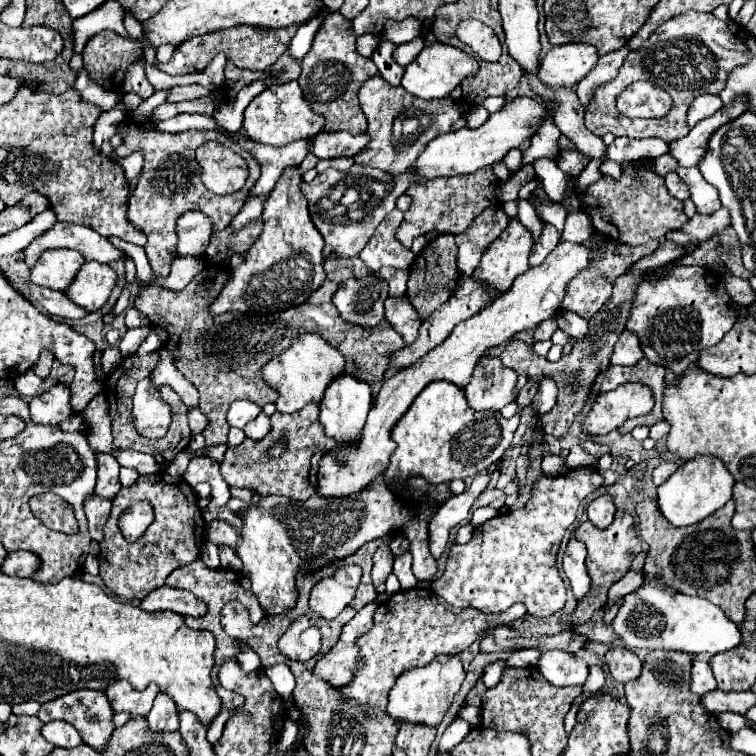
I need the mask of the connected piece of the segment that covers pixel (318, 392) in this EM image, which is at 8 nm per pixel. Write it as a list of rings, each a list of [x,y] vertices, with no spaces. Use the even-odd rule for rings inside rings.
[[[302,334],[292,342],[288,350],[284,350],[280,356],[272,358],[268,364],[262,366],[264,382],[278,392],[276,408],[278,412],[296,412],[304,408],[308,402],[320,402],[326,386],[332,378],[340,376],[344,368],[344,356],[332,348],[322,336],[318,334]]]

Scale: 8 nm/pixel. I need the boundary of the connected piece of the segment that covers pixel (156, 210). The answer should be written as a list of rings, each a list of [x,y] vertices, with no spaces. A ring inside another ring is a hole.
[[[126,116],[126,120],[118,124],[122,146],[114,150],[114,156],[124,158],[136,150],[144,152],[144,166],[140,172],[138,184],[128,198],[128,220],[138,230],[142,230],[148,238],[144,250],[146,250],[152,274],[156,278],[168,278],[170,264],[176,258],[178,238],[176,238],[174,228],[176,228],[178,216],[182,216],[188,210],[198,210],[198,212],[204,212],[212,220],[212,232],[224,230],[232,222],[232,218],[242,210],[248,190],[254,186],[254,182],[260,176],[260,168],[258,168],[258,162],[246,150],[242,150],[242,156],[248,162],[248,170],[250,170],[246,184],[234,194],[220,196],[214,192],[206,192],[206,186],[202,184],[202,172],[198,172],[196,148],[208,140],[220,138],[220,134],[206,132],[206,130],[186,130],[186,132],[170,134],[170,132],[160,132],[154,128],[144,128],[146,124],[148,122],[132,122],[132,118]]]

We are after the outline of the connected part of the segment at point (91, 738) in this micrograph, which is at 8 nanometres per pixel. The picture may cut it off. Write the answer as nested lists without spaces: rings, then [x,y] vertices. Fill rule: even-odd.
[[[76,690],[76,692],[70,692],[66,696],[60,696],[58,700],[42,704],[42,708],[38,712],[38,718],[44,720],[44,722],[52,722],[52,720],[70,722],[80,732],[82,740],[88,746],[92,746],[94,750],[102,750],[106,740],[110,738],[110,734],[114,730],[112,716],[114,716],[114,712],[110,708],[110,702],[106,700],[106,694],[100,692],[100,690]]]

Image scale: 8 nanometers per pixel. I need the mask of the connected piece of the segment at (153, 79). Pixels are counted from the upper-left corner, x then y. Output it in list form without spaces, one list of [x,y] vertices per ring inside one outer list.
[[[148,46],[146,48],[146,52],[144,52],[144,58],[146,58],[146,62],[144,62],[144,72],[146,72],[146,78],[148,78],[148,82],[154,86],[154,90],[162,90],[162,88],[172,88],[172,86],[178,86],[178,84],[188,84],[188,80],[192,78],[192,76],[168,76],[168,74],[164,74],[164,72],[160,72],[158,68],[156,68],[156,50],[154,46]]]

